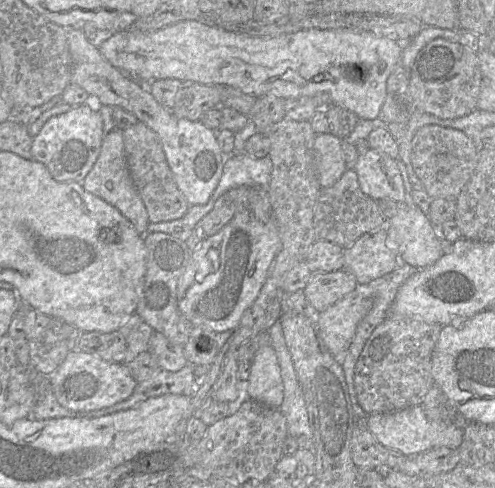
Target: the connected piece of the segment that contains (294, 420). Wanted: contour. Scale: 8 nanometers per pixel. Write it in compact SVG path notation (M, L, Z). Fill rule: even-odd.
M277 320L268 333L278 358L284 385L284 397L279 409L286 418L288 436L297 438L304 435L311 442L309 450L314 452L313 431L309 422L308 410L294 370L291 354L285 342L281 322Z

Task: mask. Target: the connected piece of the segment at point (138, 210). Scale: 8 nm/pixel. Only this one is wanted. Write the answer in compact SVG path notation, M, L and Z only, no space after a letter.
M115 128L103 137L99 156L83 179L82 185L86 191L117 208L133 224L138 233L141 234L147 230L150 222L148 213L130 176L121 129Z

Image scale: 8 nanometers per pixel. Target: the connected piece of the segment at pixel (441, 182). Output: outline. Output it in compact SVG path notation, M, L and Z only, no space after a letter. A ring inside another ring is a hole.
M439 125L421 128L412 141L411 161L425 191L432 198L455 200L473 175L478 162L479 145L464 132Z

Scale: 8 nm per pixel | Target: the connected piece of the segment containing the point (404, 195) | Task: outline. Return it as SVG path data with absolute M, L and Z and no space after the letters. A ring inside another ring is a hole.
M369 148L366 153L359 155L354 170L357 173L361 191L370 198L376 201L392 199L399 205L406 204L406 201L408 201L408 193L404 187L398 166L398 159L394 159L383 152Z

